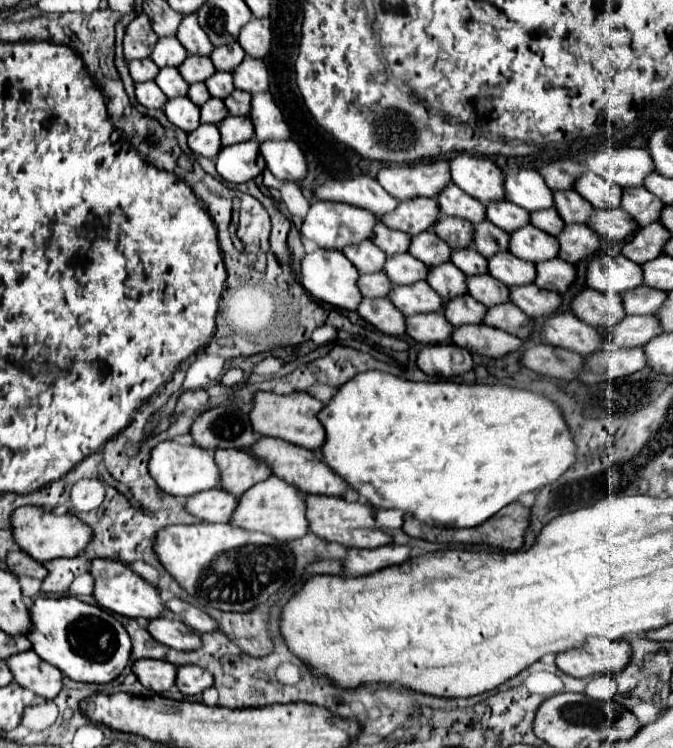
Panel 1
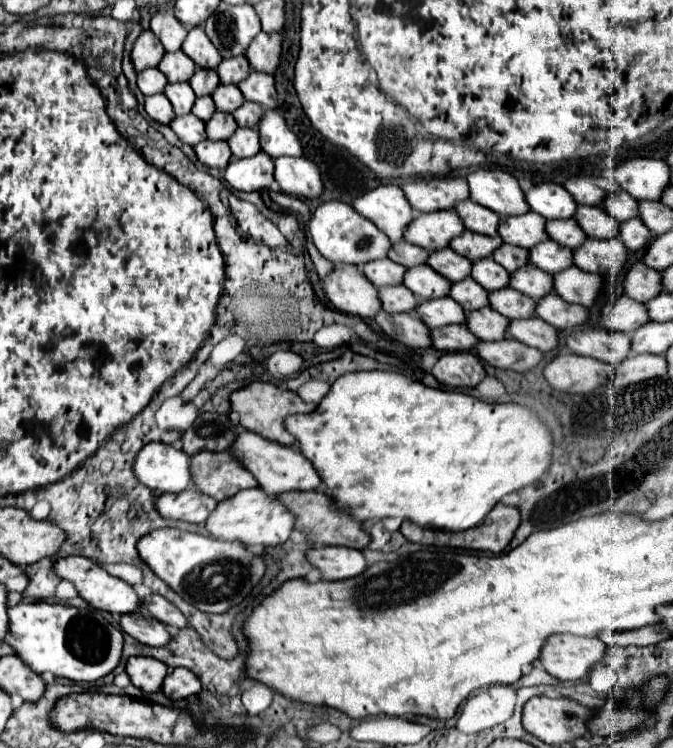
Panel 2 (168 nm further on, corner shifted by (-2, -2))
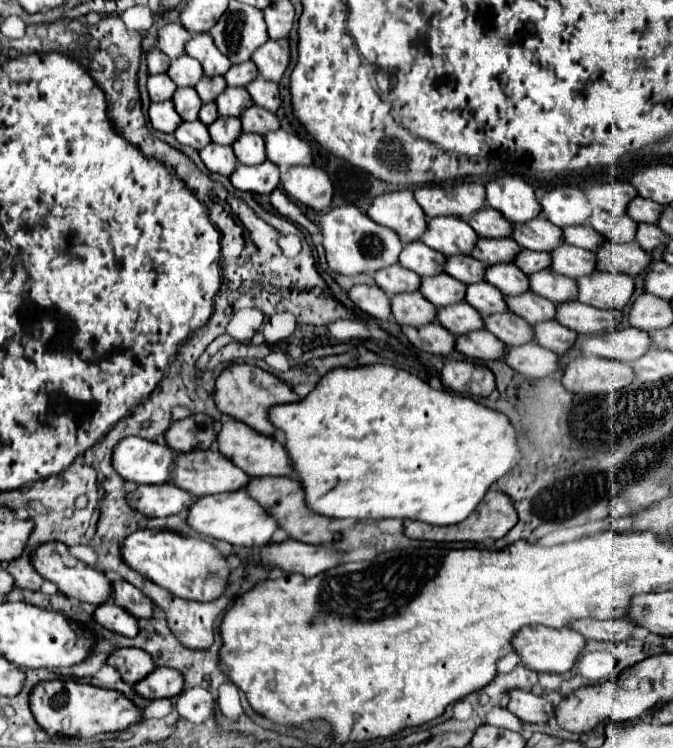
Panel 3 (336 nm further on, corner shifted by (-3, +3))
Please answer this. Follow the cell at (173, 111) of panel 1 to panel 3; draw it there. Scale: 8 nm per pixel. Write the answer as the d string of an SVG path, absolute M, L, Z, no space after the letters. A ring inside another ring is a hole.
M194 120L194 122L182 122L176 132L174 132L176 140L180 144L186 144L186 146L192 146L196 150L202 150L208 142L210 142L210 136L208 136L208 128L206 124L202 124L200 120Z

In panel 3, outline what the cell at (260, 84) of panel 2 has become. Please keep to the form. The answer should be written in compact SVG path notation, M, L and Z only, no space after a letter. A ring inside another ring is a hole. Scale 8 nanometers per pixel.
M256 78L254 82L250 82L246 86L246 90L250 92L254 104L270 110L270 112L276 112L280 108L280 94L278 94L278 84L274 82L268 82L264 78Z

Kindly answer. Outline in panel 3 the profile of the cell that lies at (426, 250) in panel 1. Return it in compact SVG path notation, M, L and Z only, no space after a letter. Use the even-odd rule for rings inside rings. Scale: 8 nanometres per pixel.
M454 254L454 256L446 258L446 268L444 270L446 270L446 274L450 274L452 278L456 278L464 284L474 284L474 282L484 280L486 266L478 260L474 260L472 256Z

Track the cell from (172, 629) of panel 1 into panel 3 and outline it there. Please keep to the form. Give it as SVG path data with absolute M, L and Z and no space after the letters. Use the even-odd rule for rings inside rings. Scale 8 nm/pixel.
M100 604L94 612L94 618L100 626L118 632L122 636L130 636L134 638L134 634L138 634L138 620L128 614L128 610L122 610L122 606L116 604Z

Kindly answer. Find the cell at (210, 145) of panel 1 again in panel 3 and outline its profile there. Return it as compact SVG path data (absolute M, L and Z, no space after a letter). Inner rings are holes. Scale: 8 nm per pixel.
M210 142L206 148L200 150L200 158L210 172L218 172L224 176L230 176L234 172L236 162L238 162L234 158L232 146L218 146L214 142Z

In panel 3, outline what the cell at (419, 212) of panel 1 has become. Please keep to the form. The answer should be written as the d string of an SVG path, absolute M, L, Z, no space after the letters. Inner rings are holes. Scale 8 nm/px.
M438 216L428 220L426 232L420 242L430 246L432 250L442 252L444 256L452 254L470 254L478 240L478 234L472 226L458 216Z

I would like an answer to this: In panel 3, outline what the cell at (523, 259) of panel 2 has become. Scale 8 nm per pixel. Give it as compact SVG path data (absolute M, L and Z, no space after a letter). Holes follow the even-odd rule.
M520 250L516 258L512 260L524 274L534 274L538 270L544 270L550 266L550 254L548 252L534 252L534 250Z

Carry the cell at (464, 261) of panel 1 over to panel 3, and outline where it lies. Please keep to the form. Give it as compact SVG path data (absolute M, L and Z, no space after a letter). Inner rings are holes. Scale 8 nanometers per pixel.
M512 262L492 264L486 268L484 276L486 276L486 282L496 286L504 296L522 294L530 288L528 276L522 274L522 270L518 270L516 266L512 266Z

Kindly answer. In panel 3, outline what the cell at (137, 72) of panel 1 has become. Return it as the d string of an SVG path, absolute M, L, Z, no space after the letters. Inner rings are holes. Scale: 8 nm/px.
M162 72L162 74L150 74L148 82L146 82L146 88L148 88L150 100L160 102L160 100L170 100L172 98L172 94L176 90L176 84L170 80L170 76L166 72Z

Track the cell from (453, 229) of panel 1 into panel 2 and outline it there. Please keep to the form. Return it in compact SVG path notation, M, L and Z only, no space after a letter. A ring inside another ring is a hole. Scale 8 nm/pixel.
M465 231L465 235L459 235L457 239L453 239L451 249L457 251L459 255L467 257L469 261L479 261L485 257L491 257L495 247L501 247L503 239L499 235L477 235L471 231Z

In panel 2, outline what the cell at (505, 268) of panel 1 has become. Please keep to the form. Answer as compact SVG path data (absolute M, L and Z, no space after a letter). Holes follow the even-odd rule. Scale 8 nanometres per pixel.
M529 265L511 275L511 287L533 299L535 297L541 299L541 297L553 293L553 275L537 269L535 265Z

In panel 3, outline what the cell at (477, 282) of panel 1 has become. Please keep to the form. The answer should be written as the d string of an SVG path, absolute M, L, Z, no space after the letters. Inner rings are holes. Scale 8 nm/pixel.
M530 290L526 294L508 296L506 306L510 312L524 318L528 324L538 324L542 320L554 320L554 310L556 310L554 302L534 294Z

